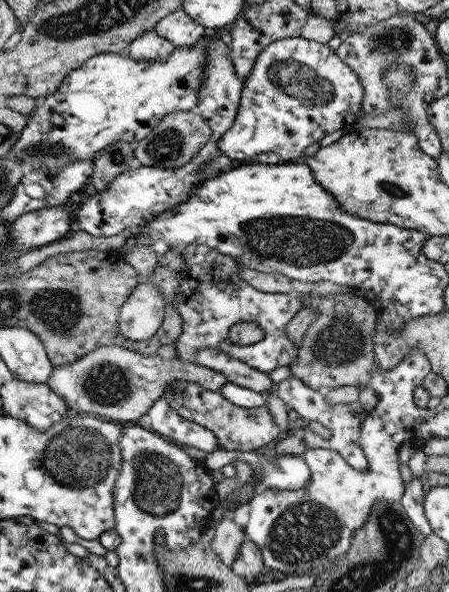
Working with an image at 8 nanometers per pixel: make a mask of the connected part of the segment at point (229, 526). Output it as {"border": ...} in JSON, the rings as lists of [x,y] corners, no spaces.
{"border":[[[229,515],[217,522],[215,536],[211,541],[212,551],[225,565],[231,566],[245,540],[244,526],[237,524]]]}

